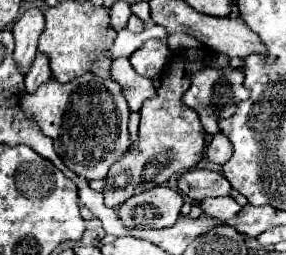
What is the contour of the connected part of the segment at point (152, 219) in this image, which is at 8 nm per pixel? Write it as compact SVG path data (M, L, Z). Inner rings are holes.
M155 187L129 197L117 207L117 217L127 229L163 229L179 219L183 197L169 187Z

